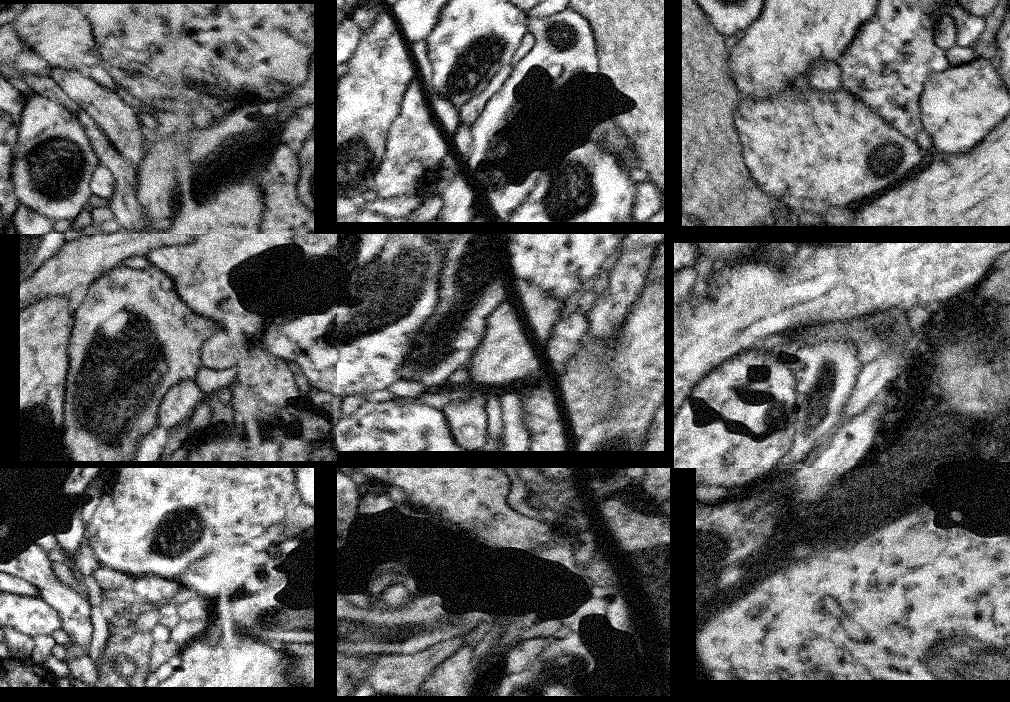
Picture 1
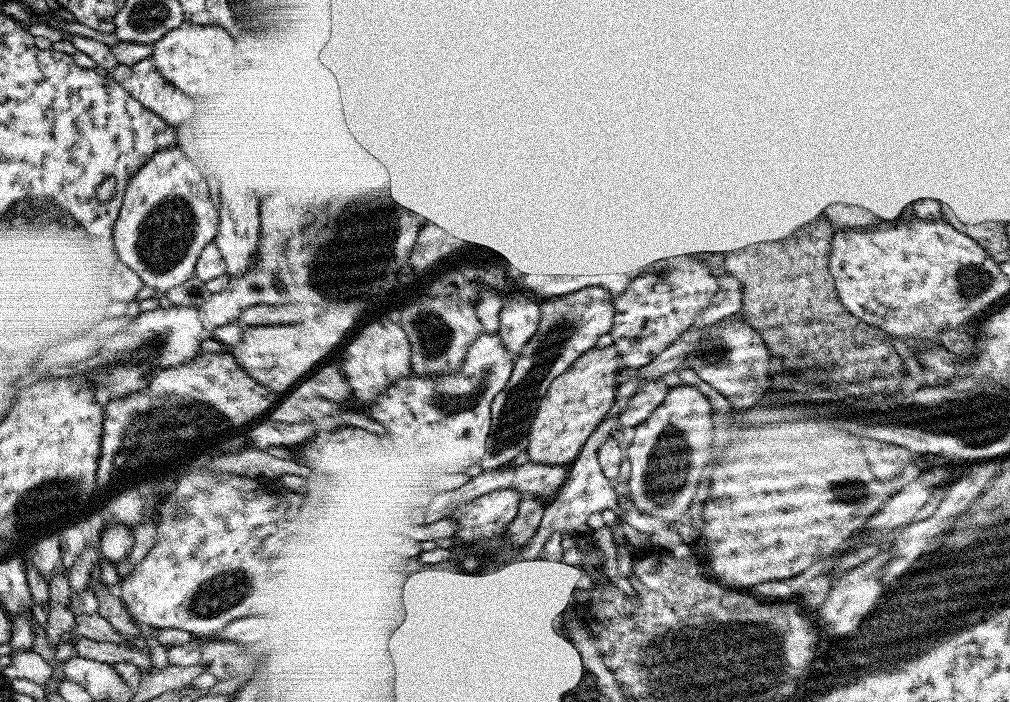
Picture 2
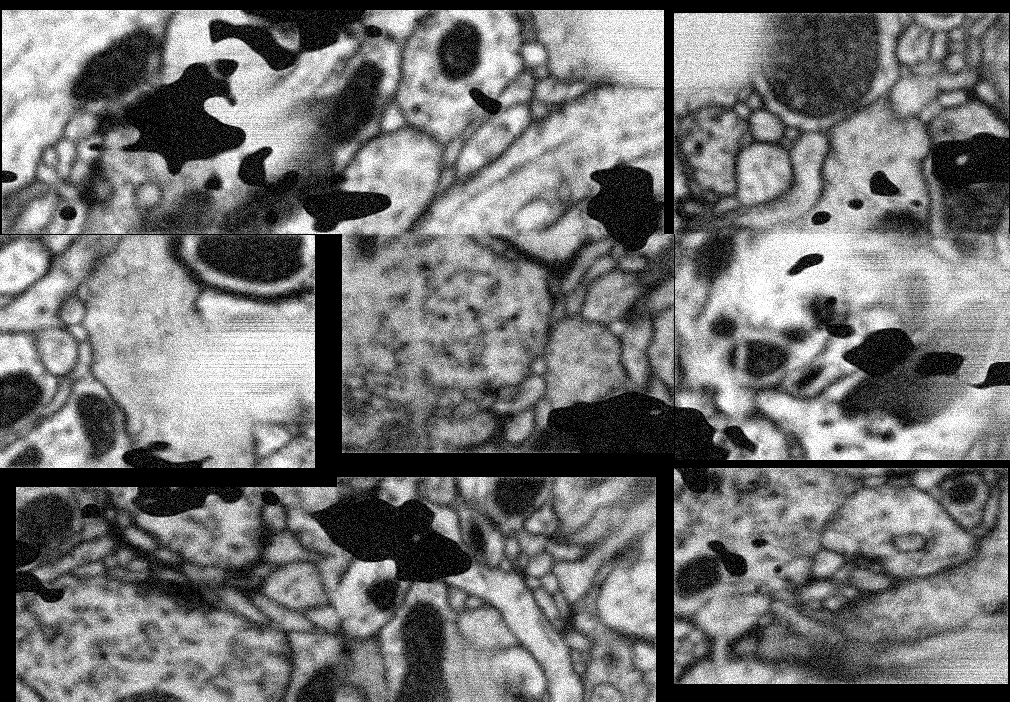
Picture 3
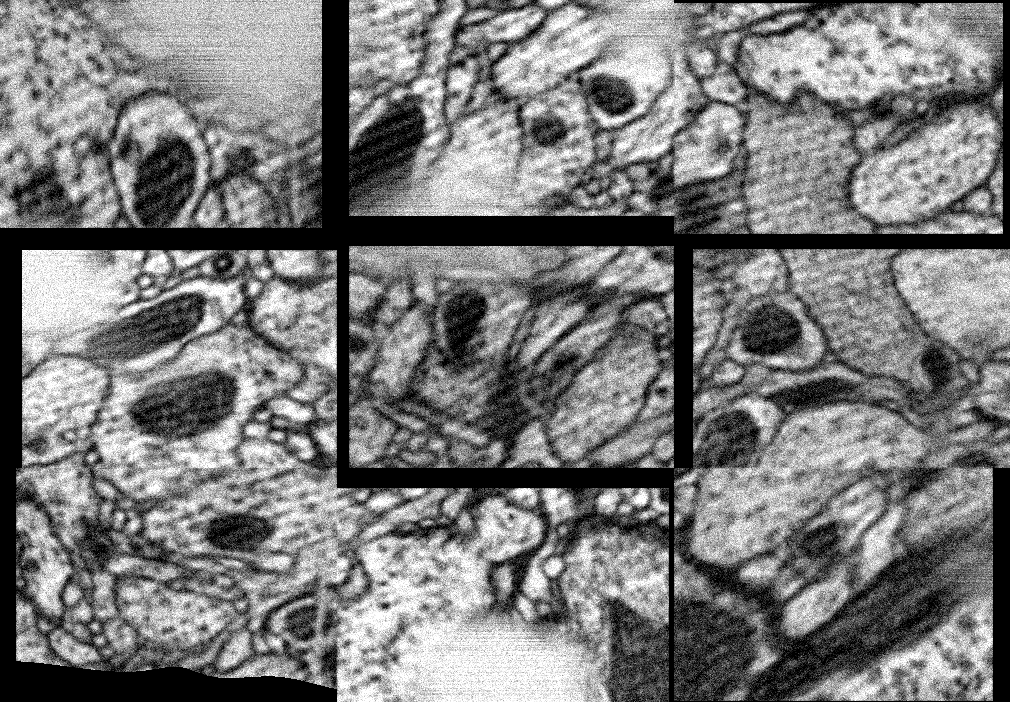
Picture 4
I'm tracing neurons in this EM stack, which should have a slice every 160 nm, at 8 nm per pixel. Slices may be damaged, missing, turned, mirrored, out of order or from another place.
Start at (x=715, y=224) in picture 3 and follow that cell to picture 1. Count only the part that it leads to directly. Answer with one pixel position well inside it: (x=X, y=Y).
(x=79, y=263)

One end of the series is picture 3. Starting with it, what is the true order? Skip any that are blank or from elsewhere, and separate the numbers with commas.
3, 1, 2, 4

